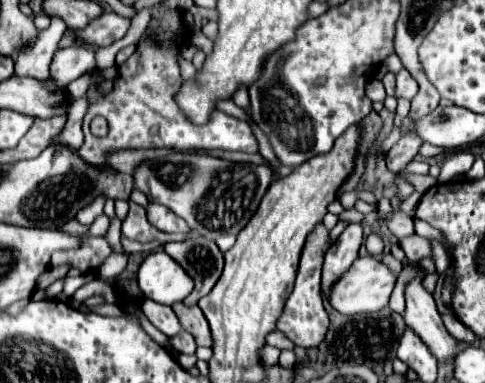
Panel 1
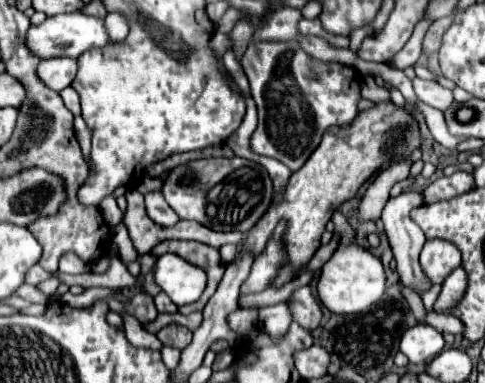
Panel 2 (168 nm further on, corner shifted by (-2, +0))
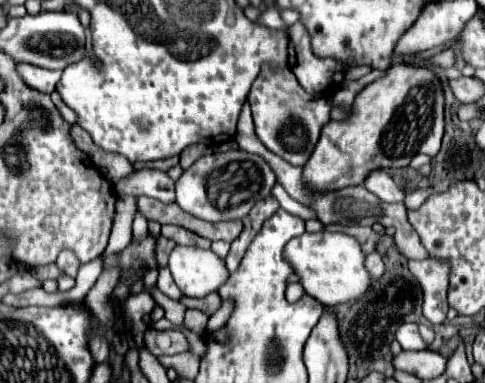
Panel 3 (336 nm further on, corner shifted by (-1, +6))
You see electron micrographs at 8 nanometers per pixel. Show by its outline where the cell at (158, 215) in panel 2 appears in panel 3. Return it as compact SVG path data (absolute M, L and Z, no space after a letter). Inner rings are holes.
M143 169L121 179L119 185L115 185L115 191L119 191L119 195L153 197L167 205L175 201L175 181L171 181L167 173L157 169Z

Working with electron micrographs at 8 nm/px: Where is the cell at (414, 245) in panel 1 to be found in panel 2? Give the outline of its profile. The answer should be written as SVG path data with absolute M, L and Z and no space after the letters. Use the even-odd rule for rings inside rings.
M426 241L420 253L420 267L430 283L442 283L460 265L460 251L446 241Z

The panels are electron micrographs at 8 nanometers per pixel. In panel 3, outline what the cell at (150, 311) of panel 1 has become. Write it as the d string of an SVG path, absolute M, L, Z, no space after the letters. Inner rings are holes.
M167 267L159 271L157 287L159 287L167 297L171 297L171 299L175 299L175 301L179 301L179 299L181 299L181 291L177 289L177 285L175 285L175 281L173 281L173 277L171 277L171 273L169 273L169 269L167 269Z

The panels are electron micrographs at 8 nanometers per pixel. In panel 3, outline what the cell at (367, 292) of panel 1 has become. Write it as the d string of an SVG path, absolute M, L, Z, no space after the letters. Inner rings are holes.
M303 233L285 245L285 259L299 275L305 293L325 307L357 301L357 297L365 295L373 283L369 271L365 269L365 253L359 241L347 233Z

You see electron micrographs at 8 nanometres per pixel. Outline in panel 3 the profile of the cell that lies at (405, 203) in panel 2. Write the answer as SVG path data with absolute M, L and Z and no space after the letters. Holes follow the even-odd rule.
M373 171L367 179L365 179L365 187L377 195L381 201L385 203L403 203L405 193L395 185L395 181L383 173L383 171Z

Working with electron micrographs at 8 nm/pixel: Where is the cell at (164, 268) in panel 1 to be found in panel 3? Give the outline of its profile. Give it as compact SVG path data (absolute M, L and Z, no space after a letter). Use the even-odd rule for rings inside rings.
M175 247L169 253L167 267L187 297L205 297L217 291L229 277L225 263L213 251L199 247Z

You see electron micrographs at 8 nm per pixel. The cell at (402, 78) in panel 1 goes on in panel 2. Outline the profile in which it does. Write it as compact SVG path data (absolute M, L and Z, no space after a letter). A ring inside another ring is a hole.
M414 79L414 91L418 95L420 101L424 101L426 105L432 105L436 109L442 109L446 111L452 103L454 103L454 95L450 89L442 87L440 83L436 81L424 81L424 79Z

